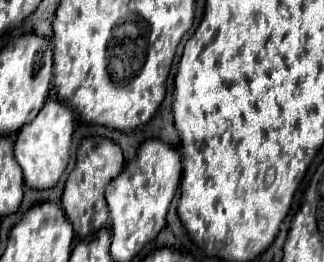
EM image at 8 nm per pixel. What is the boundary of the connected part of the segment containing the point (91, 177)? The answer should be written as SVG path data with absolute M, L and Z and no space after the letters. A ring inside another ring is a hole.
M90 137L82 141L82 145L78 147L76 167L68 175L62 195L62 209L68 221L72 223L76 237L86 239L88 235L108 227L108 207L104 199L104 189L112 179L120 175L122 169L124 169L124 155L114 141L104 137Z

